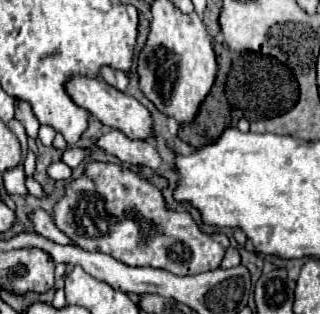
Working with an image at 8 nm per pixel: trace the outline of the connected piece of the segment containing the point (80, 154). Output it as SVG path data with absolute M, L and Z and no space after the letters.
M66 148L64 154L62 154L62 162L68 164L70 168L76 168L80 166L80 162L88 156L88 150L82 150L82 148Z

